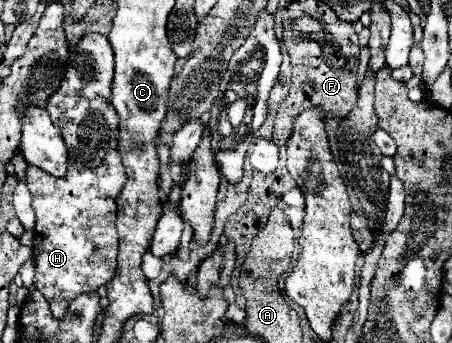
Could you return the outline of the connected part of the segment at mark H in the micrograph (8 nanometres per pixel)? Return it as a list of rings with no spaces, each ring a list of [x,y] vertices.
[[[88,33],[84,35],[78,45],[70,47],[68,49],[68,67],[66,67],[66,75],[60,83],[60,87],[50,95],[48,103],[46,103],[46,111],[52,119],[52,123],[60,129],[62,137],[64,137],[64,143],[68,147],[68,173],[66,177],[52,177],[48,173],[44,173],[42,169],[38,169],[36,165],[28,165],[26,169],[26,185],[32,193],[32,207],[36,211],[36,227],[34,227],[34,263],[36,263],[36,275],[34,275],[34,287],[48,299],[50,303],[50,311],[56,319],[60,319],[70,301],[74,297],[78,297],[80,293],[88,293],[88,291],[96,291],[100,285],[106,285],[114,275],[116,275],[116,253],[118,253],[118,235],[116,235],[116,217],[118,217],[118,207],[116,207],[116,197],[120,193],[120,189],[124,187],[124,181],[126,181],[126,173],[124,173],[124,165],[120,161],[120,153],[118,153],[118,113],[114,111],[112,103],[110,103],[110,97],[112,97],[112,79],[114,79],[114,53],[112,53],[112,45],[108,41],[106,35],[100,35],[100,33]]]

